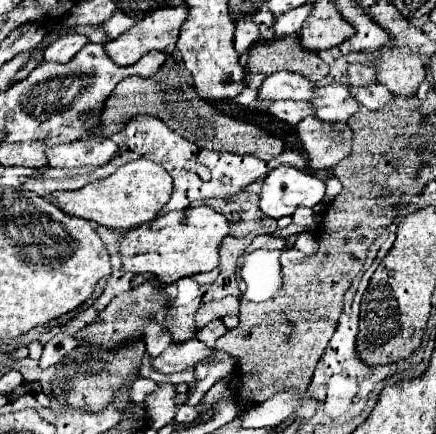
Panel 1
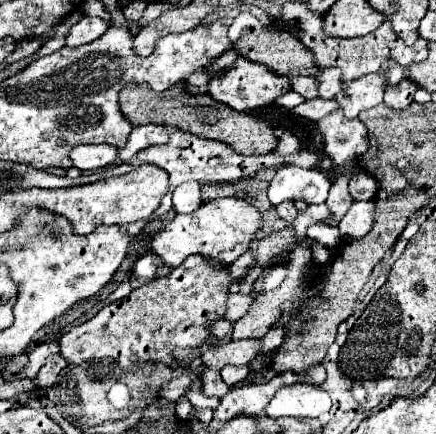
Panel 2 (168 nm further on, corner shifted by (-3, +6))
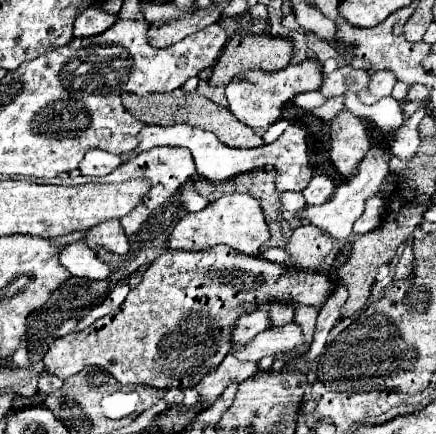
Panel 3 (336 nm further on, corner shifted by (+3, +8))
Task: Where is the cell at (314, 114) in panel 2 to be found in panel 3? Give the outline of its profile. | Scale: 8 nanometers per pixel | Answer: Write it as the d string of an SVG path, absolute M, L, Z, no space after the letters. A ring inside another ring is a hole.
M337 96L337 98L329 98L319 108L313 108L311 114L317 116L317 118L321 118L321 120L331 120L341 108L343 108L343 96Z

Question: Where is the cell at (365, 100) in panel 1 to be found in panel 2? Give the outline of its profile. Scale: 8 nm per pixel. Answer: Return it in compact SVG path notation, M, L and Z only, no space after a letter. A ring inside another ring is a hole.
M403 80L399 86L389 86L389 88L387 88L383 102L385 102L387 106L391 106L391 108L403 110L403 108L407 108L407 106L413 102L415 90L417 90L415 82Z

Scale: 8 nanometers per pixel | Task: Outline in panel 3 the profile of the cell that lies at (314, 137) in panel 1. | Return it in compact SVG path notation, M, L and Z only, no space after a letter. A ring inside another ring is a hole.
M341 110L333 122L331 122L331 160L335 164L335 168L347 176L353 168L357 168L357 164L363 160L363 156L367 154L367 150L371 148L371 144L367 146L367 130L363 126L363 122L353 116L349 110Z

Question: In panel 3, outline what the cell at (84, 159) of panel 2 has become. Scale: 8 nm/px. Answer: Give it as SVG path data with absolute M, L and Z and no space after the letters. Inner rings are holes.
M91 148L85 152L85 156L79 164L79 170L81 170L81 174L89 174L89 176L103 176L103 174L113 172L121 162L123 160L115 154L109 154L99 148Z

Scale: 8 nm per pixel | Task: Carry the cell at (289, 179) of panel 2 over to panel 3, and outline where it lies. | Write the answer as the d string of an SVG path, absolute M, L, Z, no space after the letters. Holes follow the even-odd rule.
M319 174L319 176L311 178L311 182L307 184L303 194L305 194L307 204L323 204L323 202L329 200L333 190L335 190L335 186L333 186L331 178L325 176L325 174Z

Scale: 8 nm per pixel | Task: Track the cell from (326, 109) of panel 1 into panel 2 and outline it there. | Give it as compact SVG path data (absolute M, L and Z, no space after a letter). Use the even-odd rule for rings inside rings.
M367 74L359 80L345 82L343 92L339 92L335 100L345 110L347 118L355 118L363 110L381 104L385 88L387 88L387 80L383 74Z

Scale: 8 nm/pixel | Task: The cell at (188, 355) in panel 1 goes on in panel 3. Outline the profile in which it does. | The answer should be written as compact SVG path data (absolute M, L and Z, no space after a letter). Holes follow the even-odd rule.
M287 324L281 328L269 328L259 332L253 340L245 342L245 344L237 344L235 346L235 358L243 360L243 362L257 362L263 356L275 356L275 354L283 354L291 348L295 348L297 344L303 342L303 334L301 328L297 328L297 324Z

